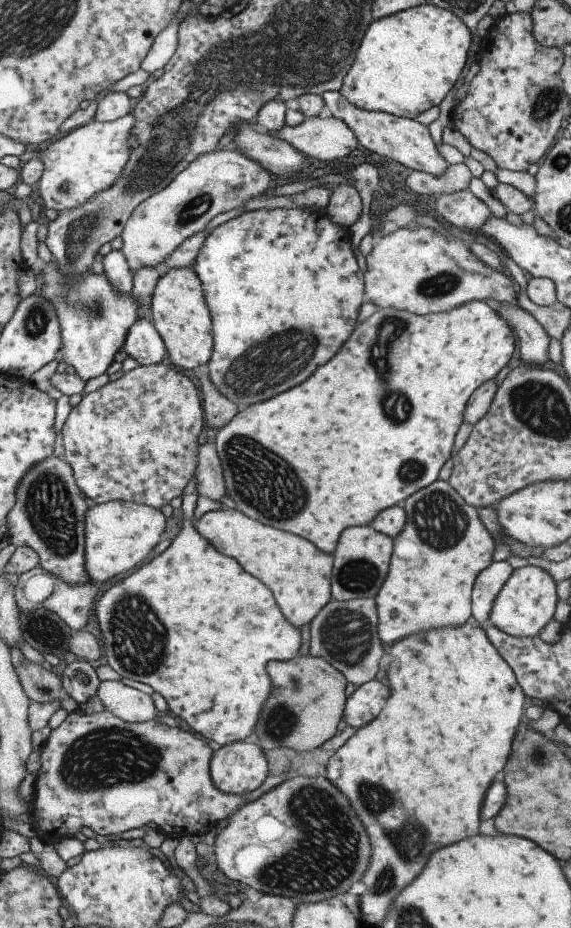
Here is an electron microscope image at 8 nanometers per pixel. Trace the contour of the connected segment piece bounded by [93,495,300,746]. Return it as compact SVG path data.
M196 495L181 497L183 525L176 538L149 563L117 585L110 584L102 590L93 613L103 635L103 659L120 678L149 685L165 699L176 720L183 720L198 737L223 746L253 733L263 704L272 692L263 666L269 660L287 661L297 656L300 633L283 620L271 592L259 580L245 574L230 557L218 554L194 530L191 517Z

